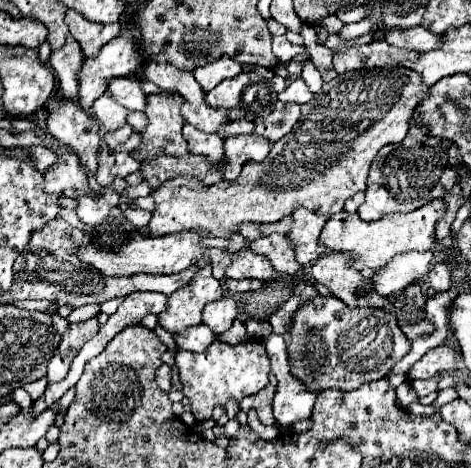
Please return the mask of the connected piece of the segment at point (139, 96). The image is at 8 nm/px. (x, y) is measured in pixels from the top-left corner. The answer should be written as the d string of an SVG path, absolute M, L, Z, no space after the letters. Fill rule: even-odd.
M118 77L112 79L108 85L108 91L122 103L124 107L130 107L132 111L144 111L148 105L148 95L142 91L142 83L132 77Z

